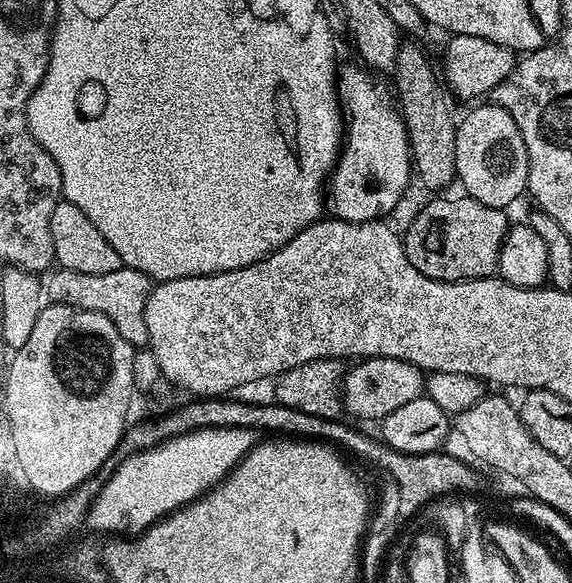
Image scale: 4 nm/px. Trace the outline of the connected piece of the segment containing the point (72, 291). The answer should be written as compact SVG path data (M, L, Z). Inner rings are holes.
M57 267L48 274L48 277L47 297L50 302L74 305L87 311L99 311L99 315L107 315L107 319L115 323L119 335L123 335L123 339L127 339L127 343L131 343L134 350L148 346L145 308L149 298L151 278L146 273L123 267L119 271L107 271L107 275L86 275L84 271L71 271Z

